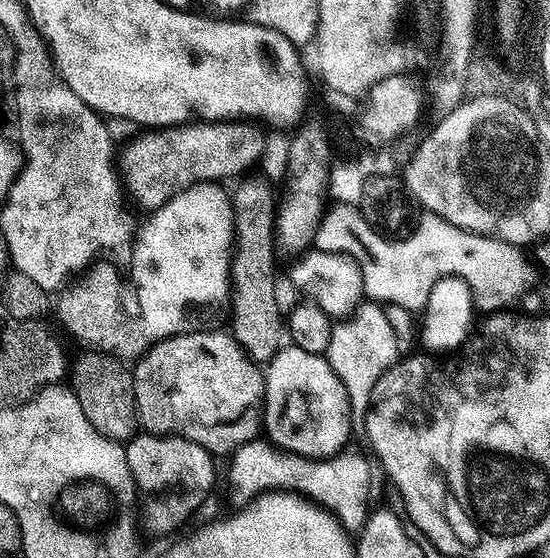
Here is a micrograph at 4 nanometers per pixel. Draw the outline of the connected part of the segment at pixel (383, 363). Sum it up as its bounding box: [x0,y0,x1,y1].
[325,301,401,434]

